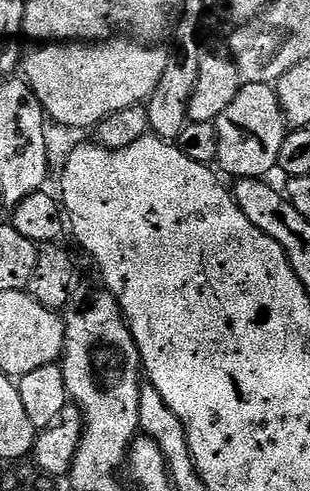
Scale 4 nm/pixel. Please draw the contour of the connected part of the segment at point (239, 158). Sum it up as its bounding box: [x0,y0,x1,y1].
[215,83,287,180]

